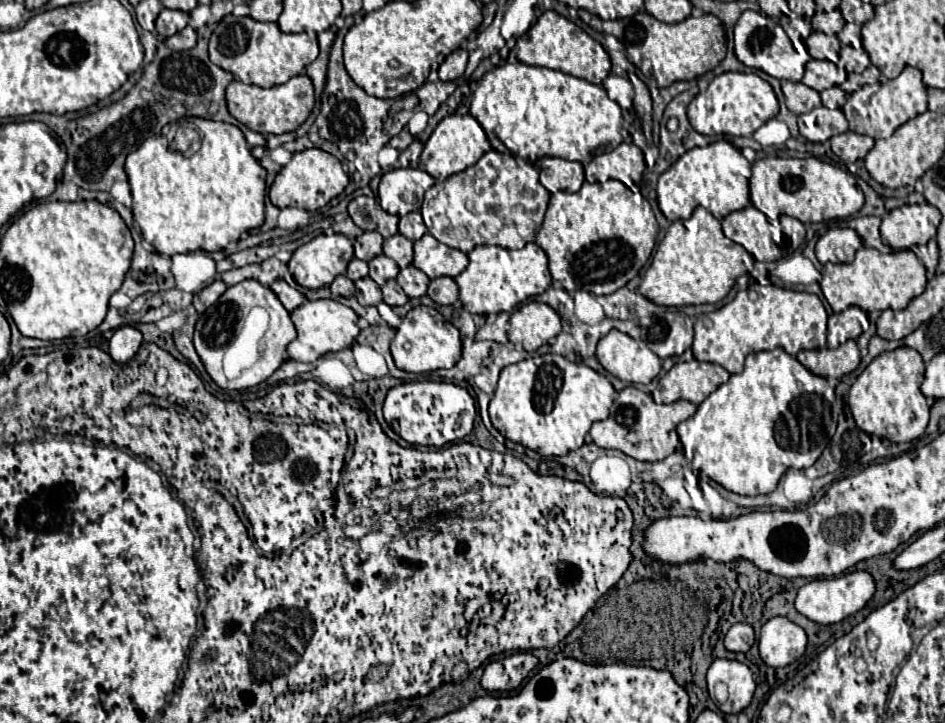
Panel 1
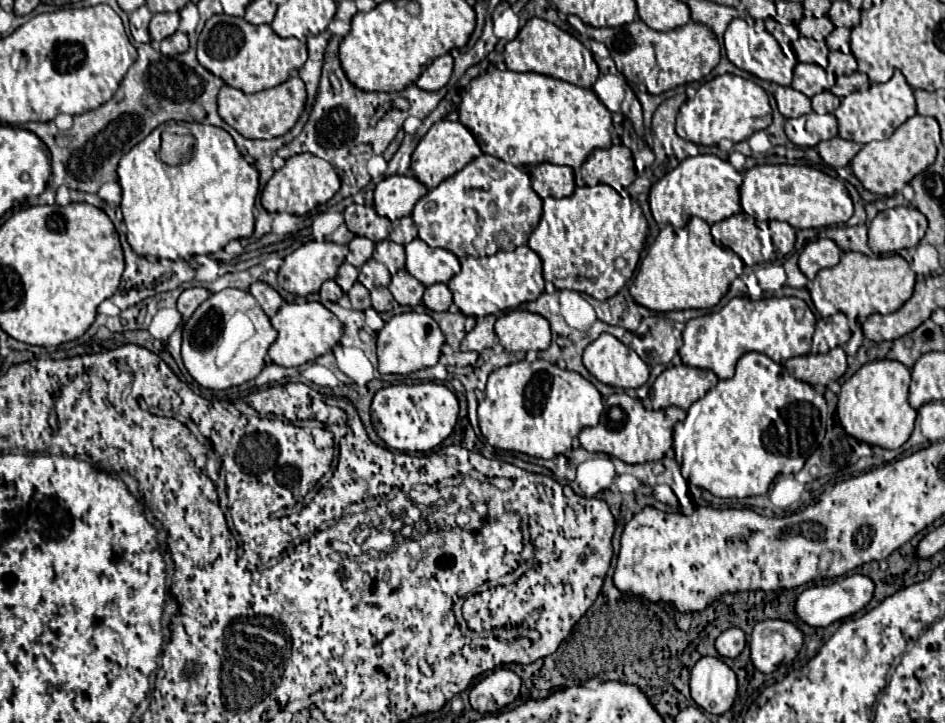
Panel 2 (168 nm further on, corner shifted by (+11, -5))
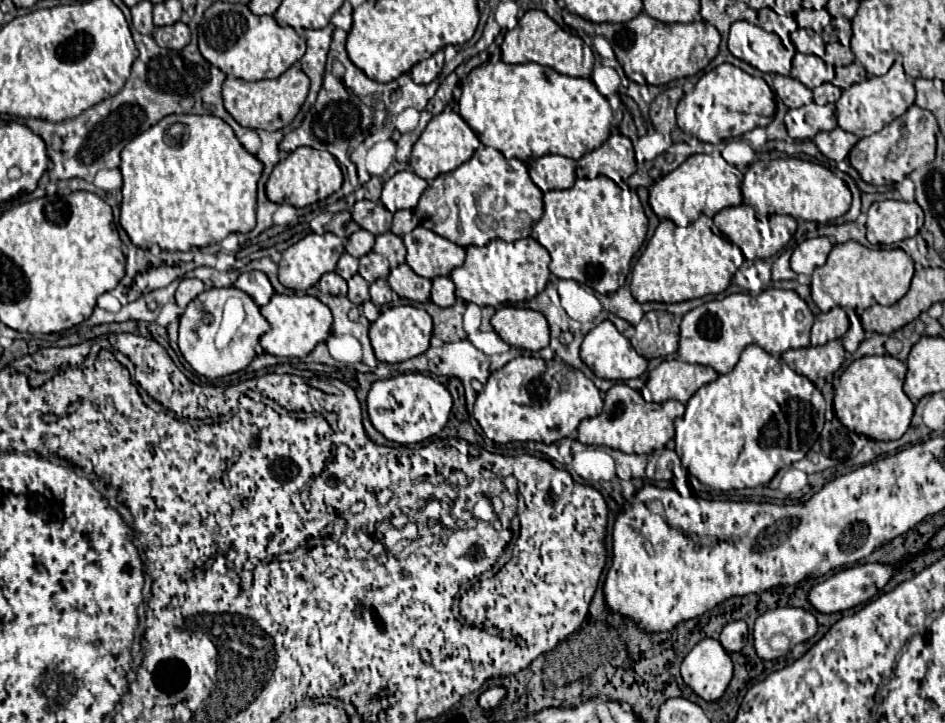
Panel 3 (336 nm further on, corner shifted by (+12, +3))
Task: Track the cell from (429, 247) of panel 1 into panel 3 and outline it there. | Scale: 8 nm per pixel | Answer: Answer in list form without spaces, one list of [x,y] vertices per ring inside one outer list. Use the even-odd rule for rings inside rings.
[[[418,226],[404,236],[404,246],[408,250],[408,266],[428,280],[438,276],[448,276],[454,268],[464,264],[466,250],[458,244],[434,234],[432,230]]]

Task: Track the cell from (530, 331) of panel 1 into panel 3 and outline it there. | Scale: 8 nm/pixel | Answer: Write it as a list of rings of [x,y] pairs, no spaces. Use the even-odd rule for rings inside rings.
[[[504,306],[492,316],[492,326],[510,346],[522,350],[542,350],[550,344],[548,322],[540,312],[528,308]]]

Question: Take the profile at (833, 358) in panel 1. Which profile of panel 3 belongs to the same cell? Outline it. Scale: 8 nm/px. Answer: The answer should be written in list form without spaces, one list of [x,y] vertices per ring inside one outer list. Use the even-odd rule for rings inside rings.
[[[830,340],[824,346],[810,346],[810,348],[798,348],[788,350],[782,354],[782,360],[798,374],[806,376],[808,380],[816,382],[818,378],[826,378],[828,374],[834,374],[842,362],[844,362],[844,346],[840,340]]]

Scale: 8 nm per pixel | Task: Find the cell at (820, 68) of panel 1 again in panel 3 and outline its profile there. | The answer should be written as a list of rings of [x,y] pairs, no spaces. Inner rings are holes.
[[[796,54],[792,60],[790,76],[808,88],[816,88],[826,82],[826,64],[814,54]]]

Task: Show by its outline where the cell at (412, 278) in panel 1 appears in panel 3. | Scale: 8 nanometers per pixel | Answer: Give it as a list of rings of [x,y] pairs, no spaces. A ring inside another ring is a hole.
[[[400,264],[392,268],[388,278],[390,288],[400,296],[412,302],[428,302],[430,300],[430,280],[418,276],[408,264]]]

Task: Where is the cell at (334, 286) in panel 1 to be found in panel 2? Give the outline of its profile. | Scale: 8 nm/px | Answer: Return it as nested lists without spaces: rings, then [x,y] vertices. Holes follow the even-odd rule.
[[[327,280],[327,282],[321,286],[319,296],[321,296],[321,304],[323,304],[323,306],[325,306],[325,304],[331,304],[331,302],[339,304],[339,300],[341,300],[341,296],[343,296],[343,290],[337,286],[335,280]]]

